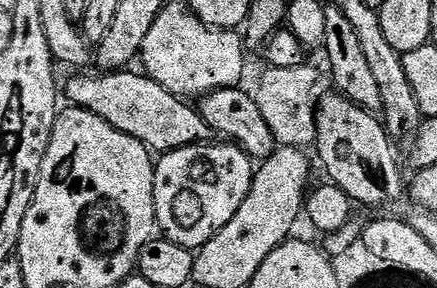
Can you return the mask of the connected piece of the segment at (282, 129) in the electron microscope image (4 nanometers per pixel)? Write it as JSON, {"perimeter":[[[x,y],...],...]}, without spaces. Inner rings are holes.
{"perimeter":[[[307,63],[290,66],[290,70],[269,67],[260,80],[260,89],[255,89],[258,110],[262,110],[262,118],[266,118],[266,126],[270,126],[277,145],[303,149],[315,145],[316,106],[322,89],[315,70],[308,67]]]}

